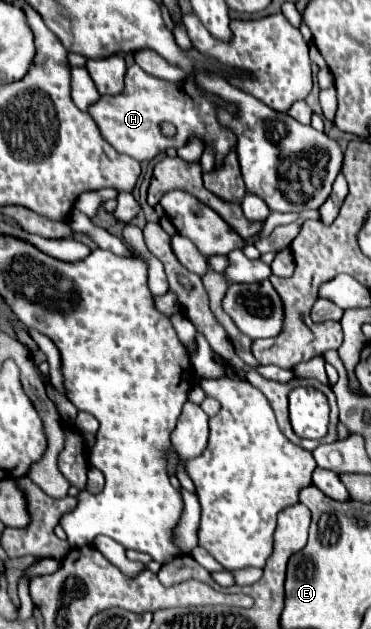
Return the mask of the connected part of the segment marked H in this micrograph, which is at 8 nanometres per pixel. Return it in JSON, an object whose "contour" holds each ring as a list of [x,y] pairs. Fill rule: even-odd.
{"contour":[[[130,66],[126,72],[126,88],[116,96],[102,96],[96,104],[90,106],[90,114],[96,126],[102,132],[102,138],[120,154],[132,156],[138,162],[152,160],[158,154],[164,154],[168,148],[182,148],[190,138],[198,138],[204,146],[214,150],[214,168],[222,166],[222,158],[232,152],[238,142],[238,136],[230,132],[228,126],[222,126],[216,110],[226,110],[232,116],[238,116],[234,104],[224,104],[216,94],[204,92],[194,80],[166,82],[154,76],[148,76],[140,66]],[[160,122],[172,122],[176,126],[174,138],[162,138]]]}

